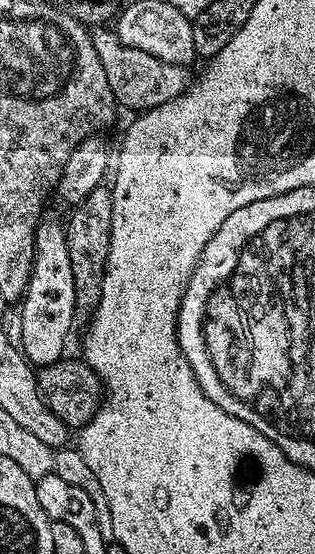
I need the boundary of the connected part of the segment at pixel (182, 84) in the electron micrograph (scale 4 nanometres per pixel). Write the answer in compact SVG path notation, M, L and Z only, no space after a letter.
M110 28L95 29L90 40L96 48L96 56L100 56L100 64L104 64L108 88L112 88L115 103L119 107L127 106L133 112L145 112L160 104L168 104L168 100L185 92L192 81L191 71L187 67L148 56L148 52L140 52L140 48L126 45L113 29L106 29Z

